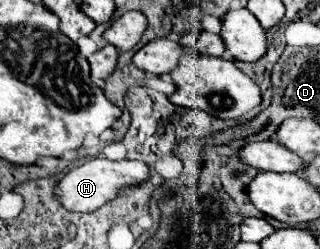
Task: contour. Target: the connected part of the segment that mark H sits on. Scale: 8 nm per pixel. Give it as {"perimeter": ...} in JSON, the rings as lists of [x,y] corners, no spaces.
{"perimeter":[[[91,158],[85,160],[81,166],[71,168],[53,188],[55,198],[59,200],[59,204],[65,210],[71,212],[93,212],[99,206],[103,206],[105,202],[113,200],[121,188],[131,186],[131,184],[139,184],[143,180],[149,178],[149,168],[143,162],[137,160],[107,160],[107,158]]]}

